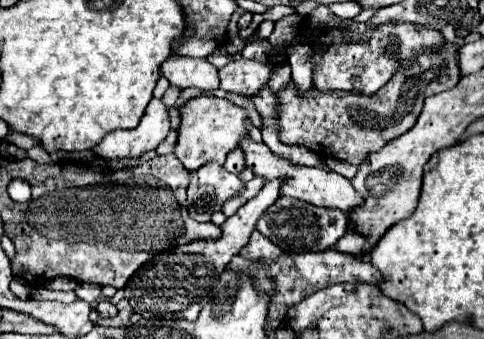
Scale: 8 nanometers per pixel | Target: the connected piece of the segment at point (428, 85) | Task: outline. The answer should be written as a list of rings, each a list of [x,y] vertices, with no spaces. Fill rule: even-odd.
[[[444,42],[444,46],[438,50],[422,52],[402,62],[402,68],[392,76],[392,80],[372,96],[340,90],[318,92],[312,88],[306,98],[302,98],[290,84],[278,92],[280,142],[288,146],[304,146],[324,158],[332,156],[356,166],[362,164],[370,152],[380,150],[386,142],[402,136],[416,124],[428,96],[458,84],[460,70],[456,64],[456,50],[456,44]]]

